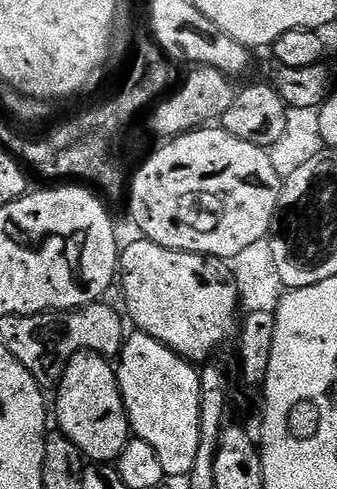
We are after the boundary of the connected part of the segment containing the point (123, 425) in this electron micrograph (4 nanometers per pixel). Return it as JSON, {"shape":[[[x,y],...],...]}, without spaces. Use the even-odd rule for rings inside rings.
{"shape":[[[89,352],[70,359],[62,372],[62,381],[56,387],[58,399],[52,402],[53,413],[54,410],[58,413],[57,429],[94,464],[113,463],[132,437],[130,417],[122,402],[115,367],[106,362],[109,361],[103,355]]]}

